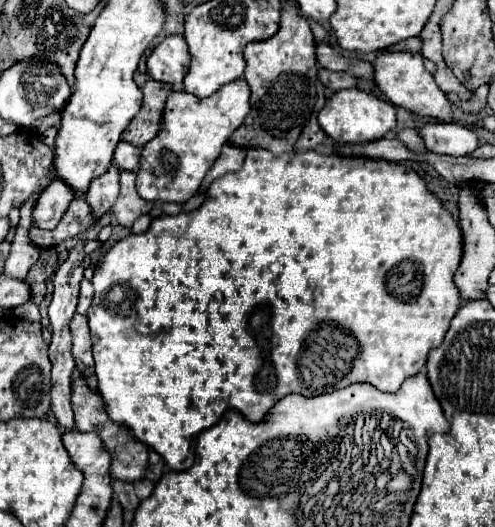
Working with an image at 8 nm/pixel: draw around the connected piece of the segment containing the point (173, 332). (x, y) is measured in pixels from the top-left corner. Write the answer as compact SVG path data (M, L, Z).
M252 147L248 149L244 167L214 181L198 209L152 219L144 233L120 239L94 269L94 299L88 309L88 323L92 333L98 391L104 397L106 411L114 423L130 429L136 439L154 447L170 469L184 471L194 463L196 439L202 429L210 429L218 423L222 413L228 409L242 411L246 419L262 421L268 409L288 393L314 397L360 381L368 381L380 391L394 393L408 377L422 371L428 351L442 343L450 321L460 307L460 291L454 285L454 273L460 267L462 255L464 237L460 225L414 169L384 159L342 157L336 153L320 155L316 151L296 151L292 155L286 153L276 157L268 149Z

